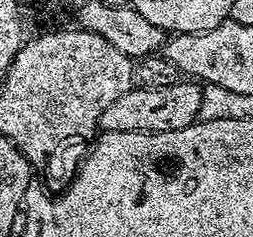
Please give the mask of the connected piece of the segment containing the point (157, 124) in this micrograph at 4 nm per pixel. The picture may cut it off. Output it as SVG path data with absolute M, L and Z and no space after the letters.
M186 78L168 86L129 88L104 109L104 114L100 114L99 129L102 132L171 132L186 128L198 120L202 89L201 83Z

